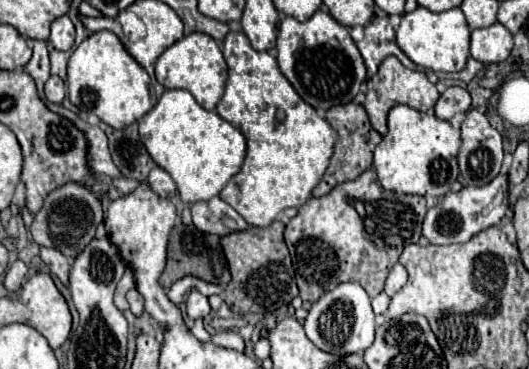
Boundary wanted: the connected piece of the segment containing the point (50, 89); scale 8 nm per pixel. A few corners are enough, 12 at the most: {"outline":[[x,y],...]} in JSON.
{"outline":[[51,76],[45,84],[49,102],[61,104],[65,98],[65,82]]}

